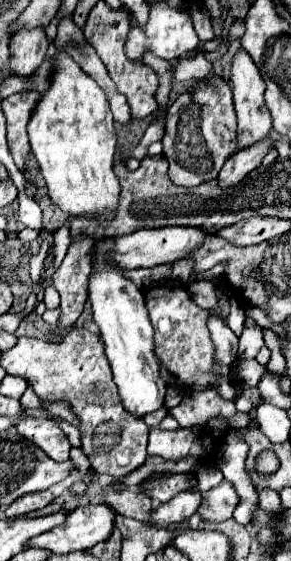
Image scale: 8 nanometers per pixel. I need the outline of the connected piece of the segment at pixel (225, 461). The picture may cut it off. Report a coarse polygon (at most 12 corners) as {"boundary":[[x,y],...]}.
{"boundary":[[237,429],[225,437],[217,465],[235,485],[241,505],[233,517],[249,525],[259,495],[245,473],[247,445]]}

